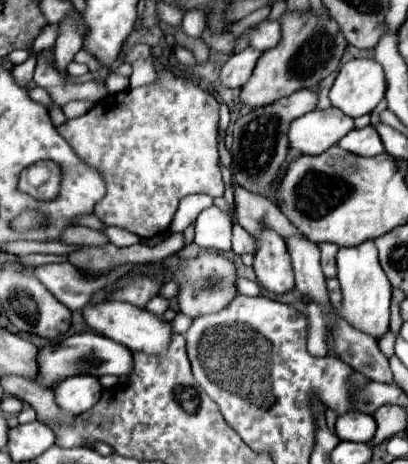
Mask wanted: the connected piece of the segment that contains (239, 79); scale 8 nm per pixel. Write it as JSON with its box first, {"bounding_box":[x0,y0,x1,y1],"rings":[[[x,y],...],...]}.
{"bounding_box":[218,47,262,87],"rings":[[[246,47],[244,51],[240,53],[234,53],[226,63],[224,67],[220,69],[220,75],[218,75],[218,81],[224,85],[224,87],[242,87],[248,79],[250,79],[250,73],[258,61],[258,57],[262,55],[262,51],[254,51],[252,47]]]}

